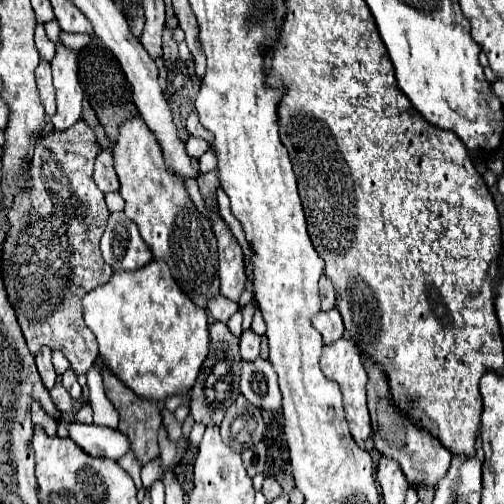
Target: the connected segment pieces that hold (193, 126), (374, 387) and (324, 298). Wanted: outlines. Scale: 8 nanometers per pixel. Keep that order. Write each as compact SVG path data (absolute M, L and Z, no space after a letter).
M189 113L187 121L185 121L185 127L187 127L189 135L201 137L201 139L205 139L207 143L211 143L211 139L213 139L213 133L211 133L211 131L207 131L205 127L201 127L201 123L199 123L199 119L197 119L197 113Z
M359 349L361 359L363 359L363 367L367 371L367 407L369 407L369 415L371 415L371 427L373 427L373 441L375 447L381 455L399 461L405 477L409 483L429 483L435 485L439 483L449 465L451 465L451 453L441 447L441 443L437 443L437 439L433 439L433 435L429 435L429 431L421 431L421 427L417 427L415 423L409 423L409 419L395 409L393 397L389 393L389 383L387 383L387 373L381 365L377 365L371 357L365 355L363 349Z
M321 275L319 279L319 293L321 293L321 311L329 311L335 307L335 289L333 283Z

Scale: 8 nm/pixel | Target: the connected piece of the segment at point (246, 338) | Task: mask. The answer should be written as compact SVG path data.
M251 329L245 331L241 335L241 341L239 341L239 349L241 349L241 359L243 361L253 361L259 357L259 335L253 333Z

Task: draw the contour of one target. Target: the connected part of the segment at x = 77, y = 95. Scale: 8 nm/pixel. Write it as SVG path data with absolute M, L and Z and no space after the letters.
M55 19L45 25L45 33L57 45L55 59L51 61L53 85L57 91L57 113L51 117L51 123L55 131L67 131L81 119L83 89L77 79L77 55L57 41L61 29Z

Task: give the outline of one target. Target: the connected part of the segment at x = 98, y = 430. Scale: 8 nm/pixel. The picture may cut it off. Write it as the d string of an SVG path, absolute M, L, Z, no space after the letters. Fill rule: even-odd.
M73 421L69 425L69 439L73 439L73 443L77 443L77 447L81 447L91 457L117 461L129 451L129 439L121 431L99 427L95 423L83 425Z

